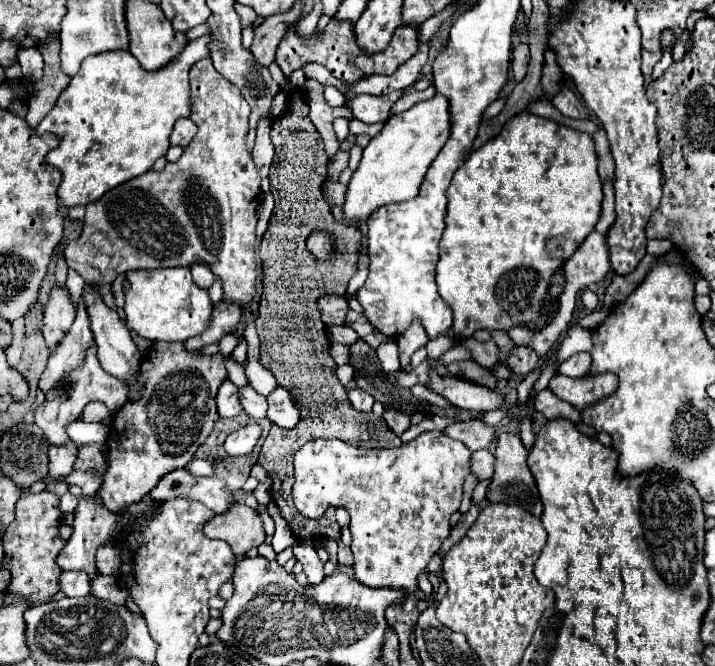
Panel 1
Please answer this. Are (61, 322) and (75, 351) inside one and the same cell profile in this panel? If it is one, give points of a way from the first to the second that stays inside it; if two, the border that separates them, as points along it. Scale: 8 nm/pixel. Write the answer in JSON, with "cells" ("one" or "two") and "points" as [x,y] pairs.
{"cells":"two","points":[[52,352],[55,351],[73,326],[76,317],[76,307]]}

